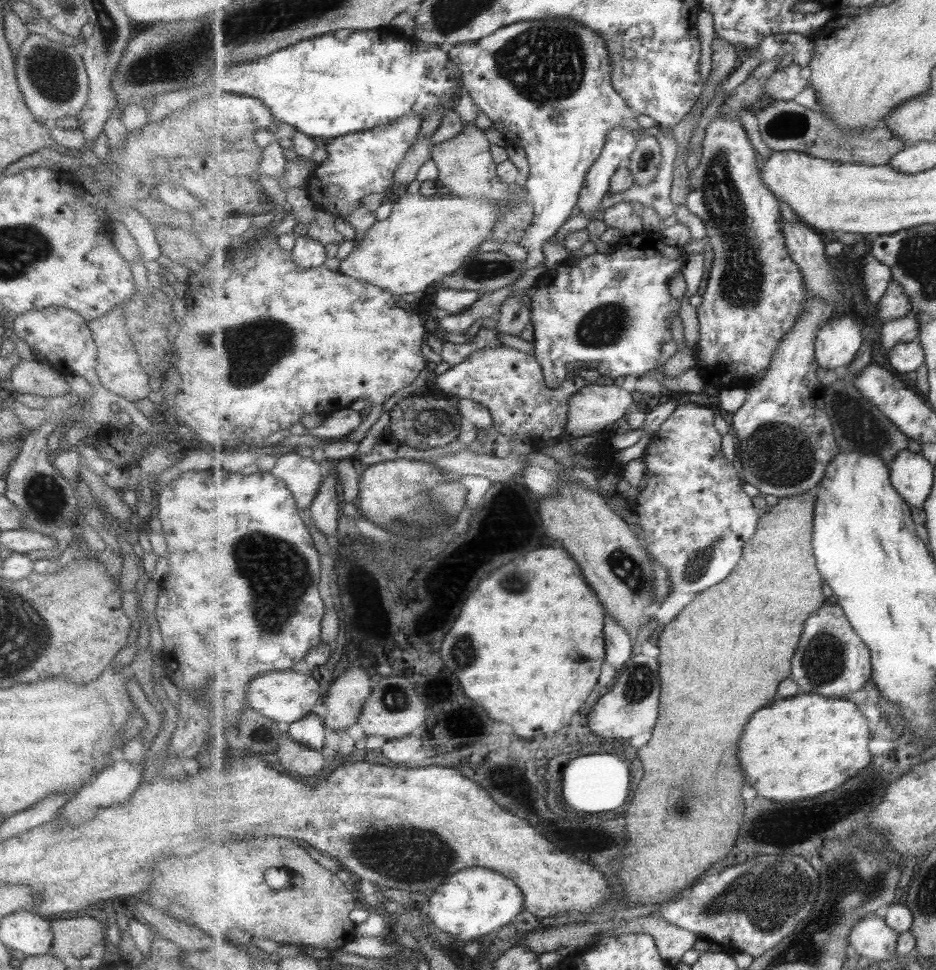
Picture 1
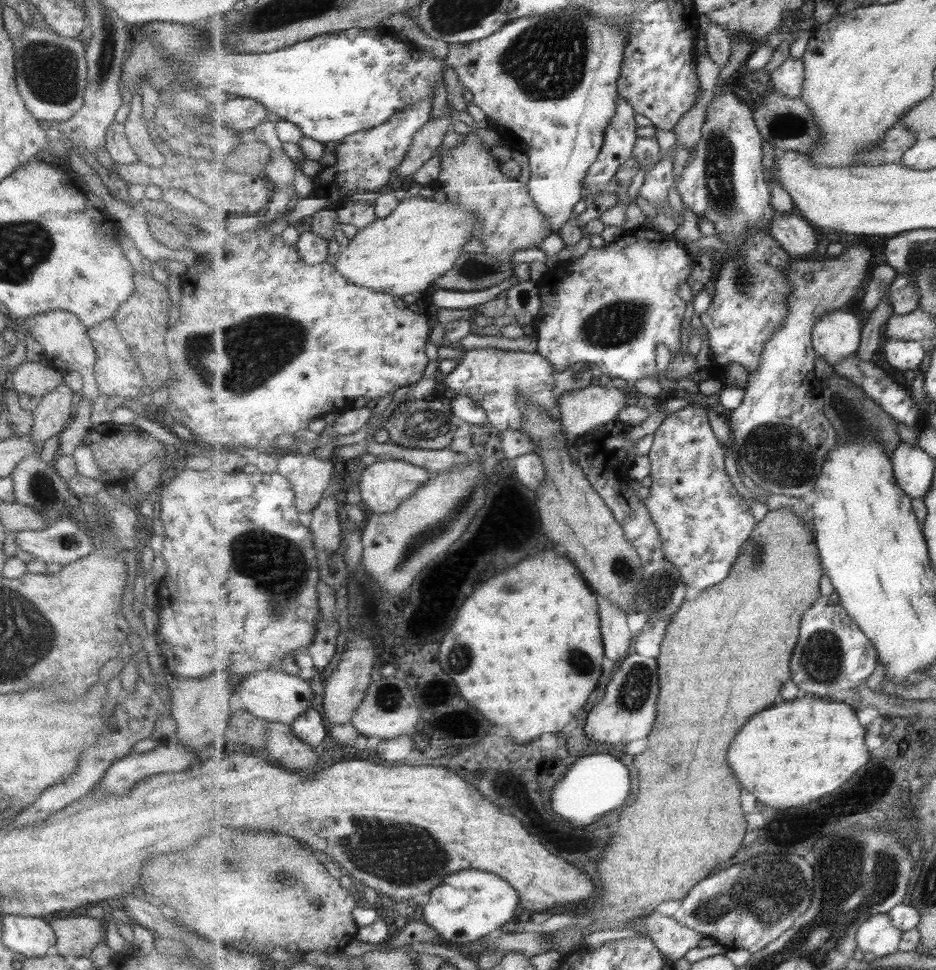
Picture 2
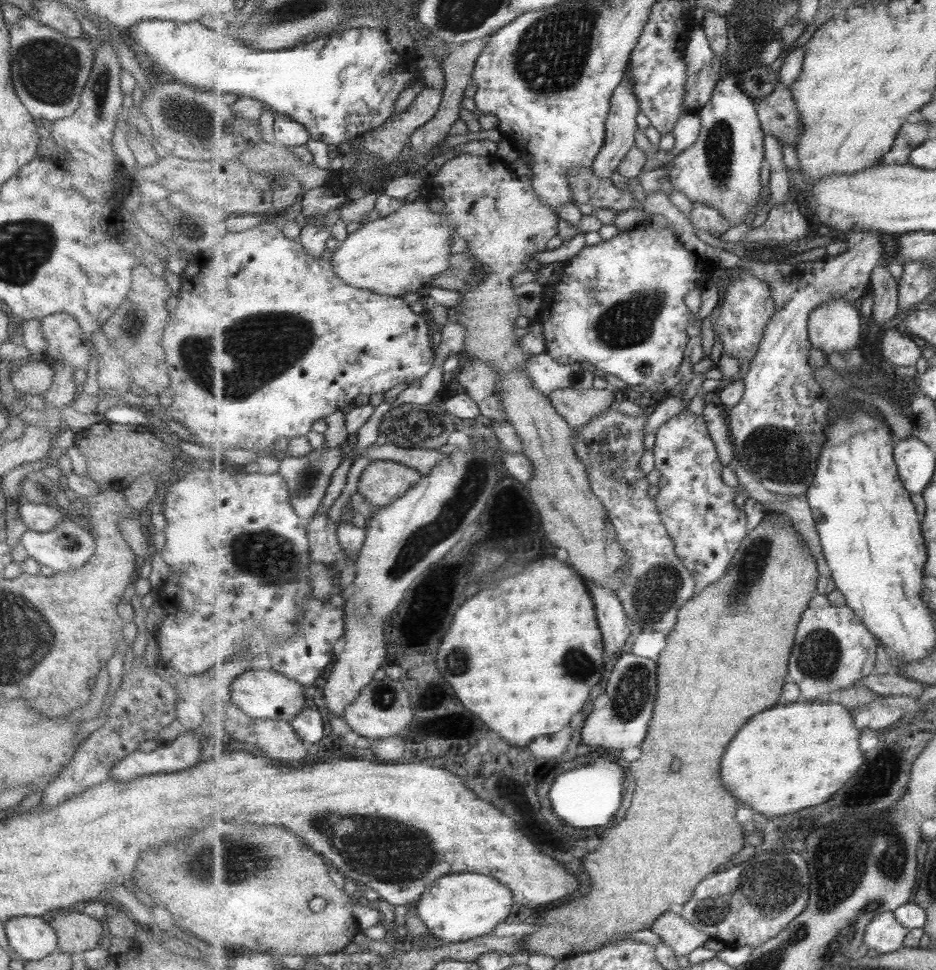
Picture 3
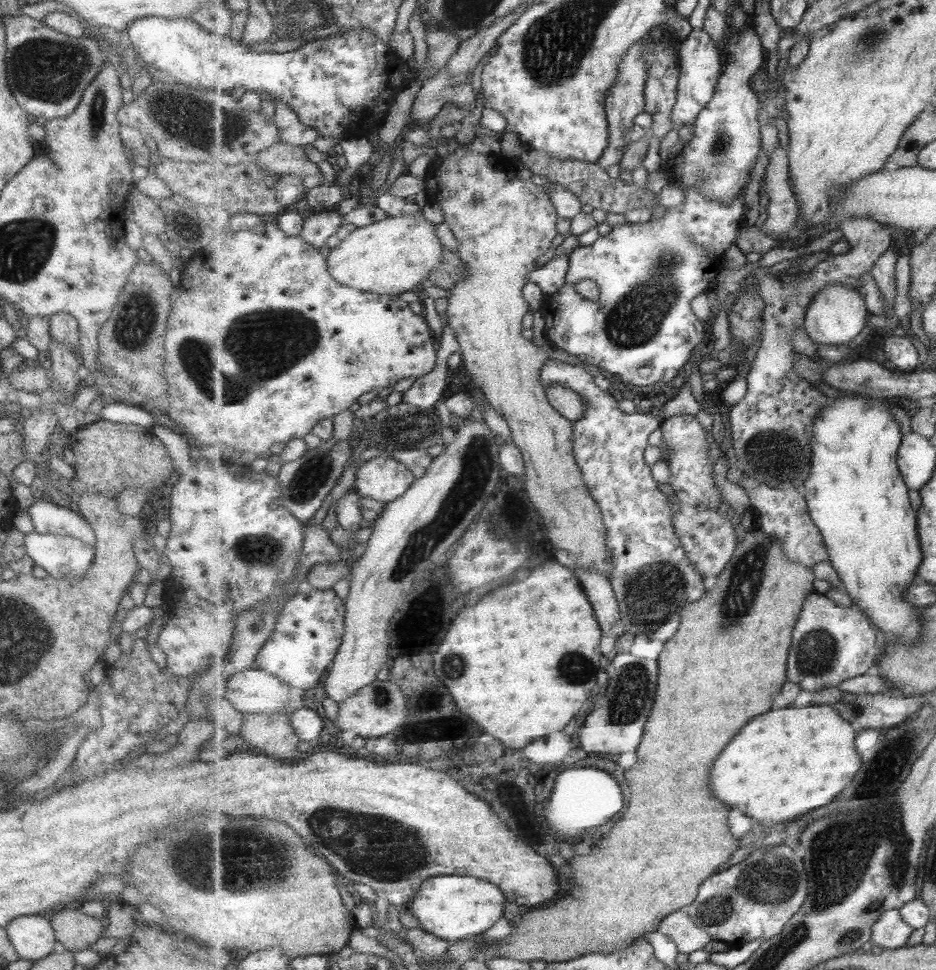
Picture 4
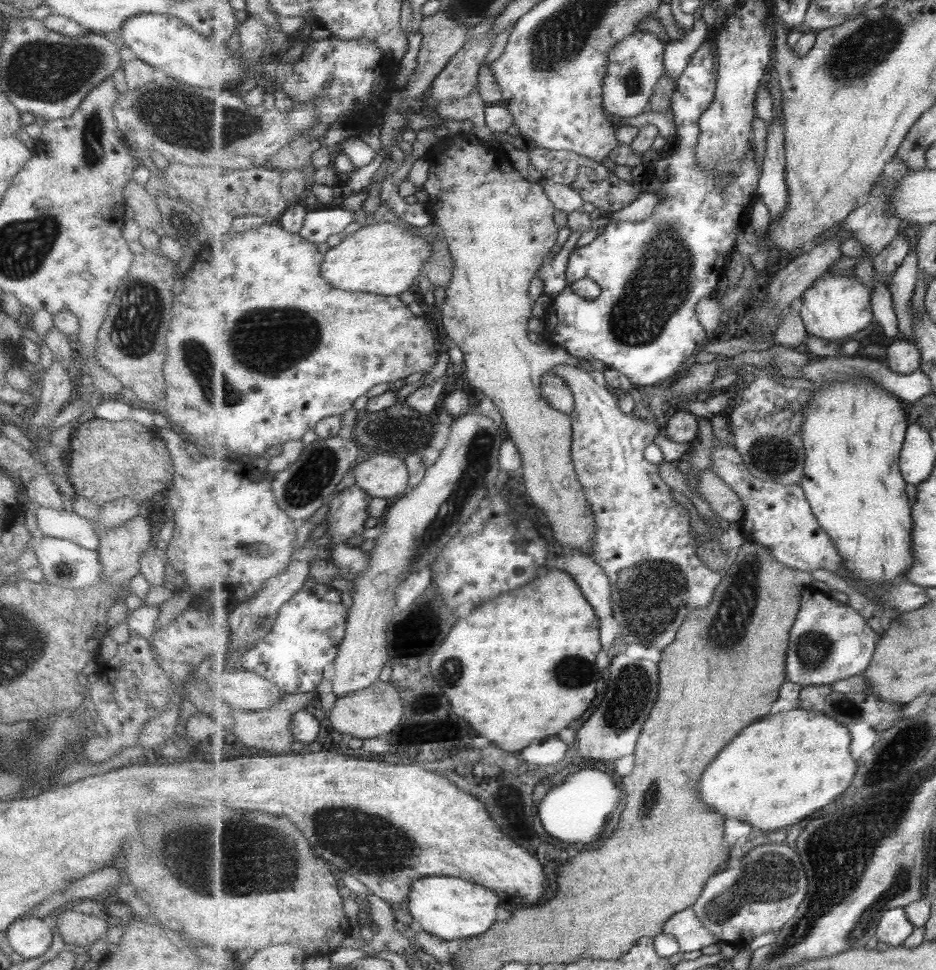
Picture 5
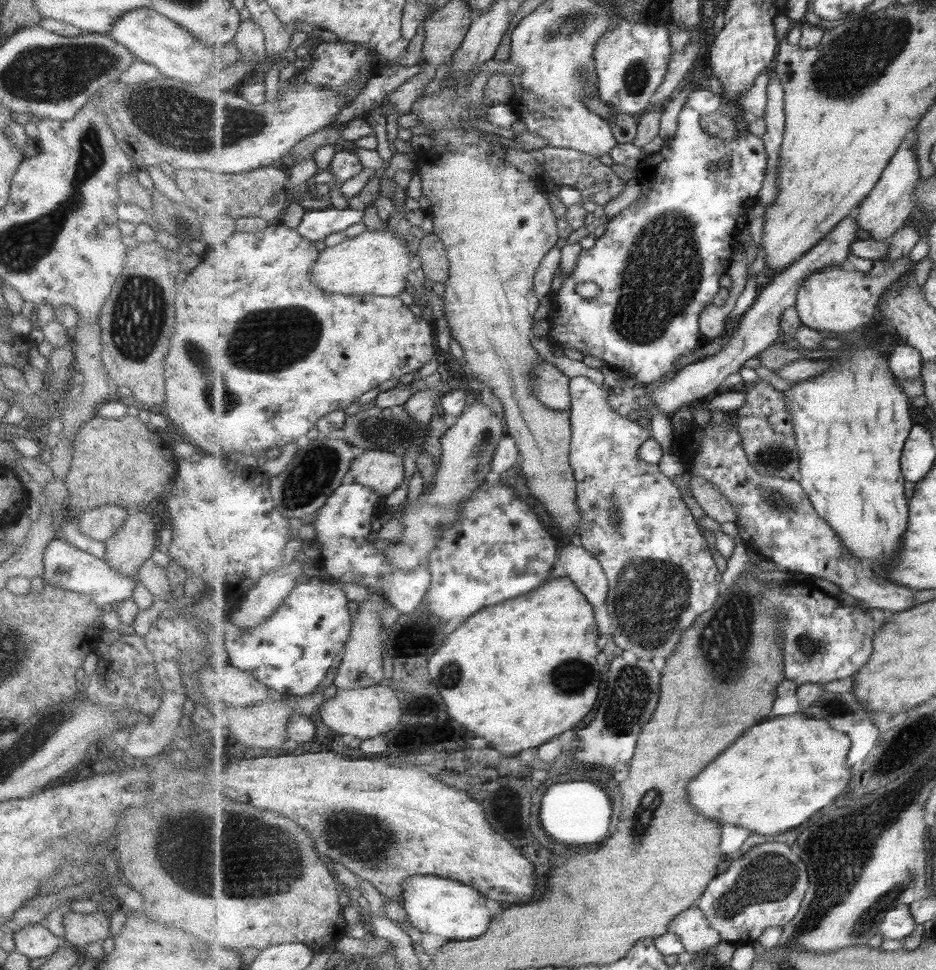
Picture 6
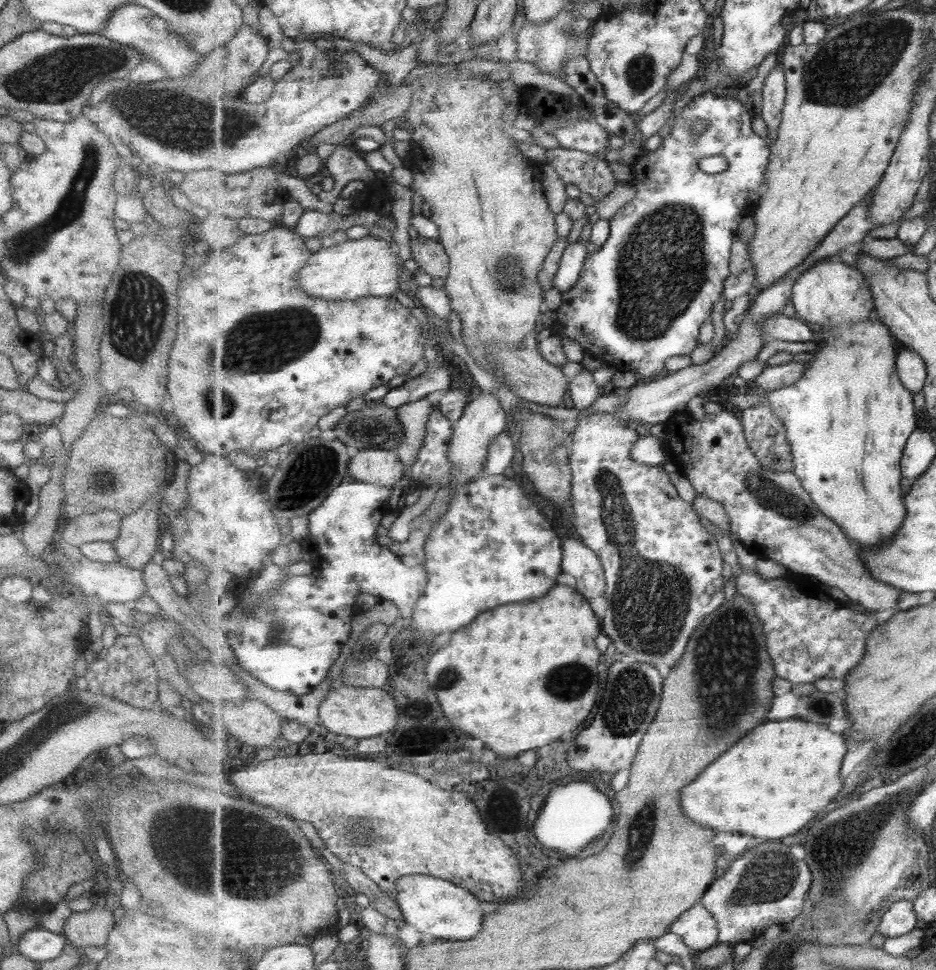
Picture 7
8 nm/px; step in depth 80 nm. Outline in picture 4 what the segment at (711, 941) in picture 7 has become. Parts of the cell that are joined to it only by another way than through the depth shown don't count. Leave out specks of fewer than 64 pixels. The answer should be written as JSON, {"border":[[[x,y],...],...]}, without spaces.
{"border":[[[688,907],[680,908],[666,916],[658,931],[672,938],[679,952],[683,954],[693,954],[695,950],[704,949],[713,940],[709,932],[693,922]]]}

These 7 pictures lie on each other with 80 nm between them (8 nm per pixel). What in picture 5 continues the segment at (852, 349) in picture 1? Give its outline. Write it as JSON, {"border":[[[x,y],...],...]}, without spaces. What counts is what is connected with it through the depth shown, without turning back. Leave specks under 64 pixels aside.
{"border":[[[827,272],[805,292],[800,300],[800,313],[808,334],[825,340],[843,340],[865,330],[873,320],[871,290],[855,277],[855,274]]]}

